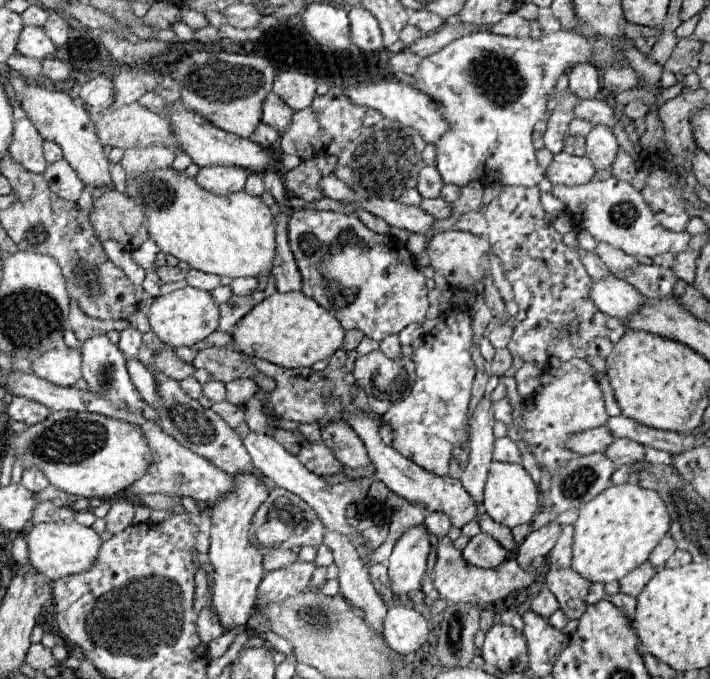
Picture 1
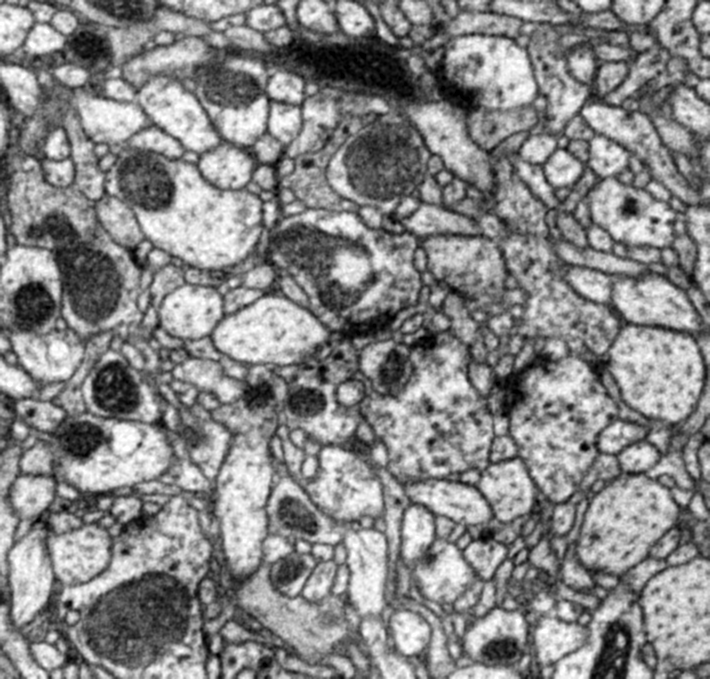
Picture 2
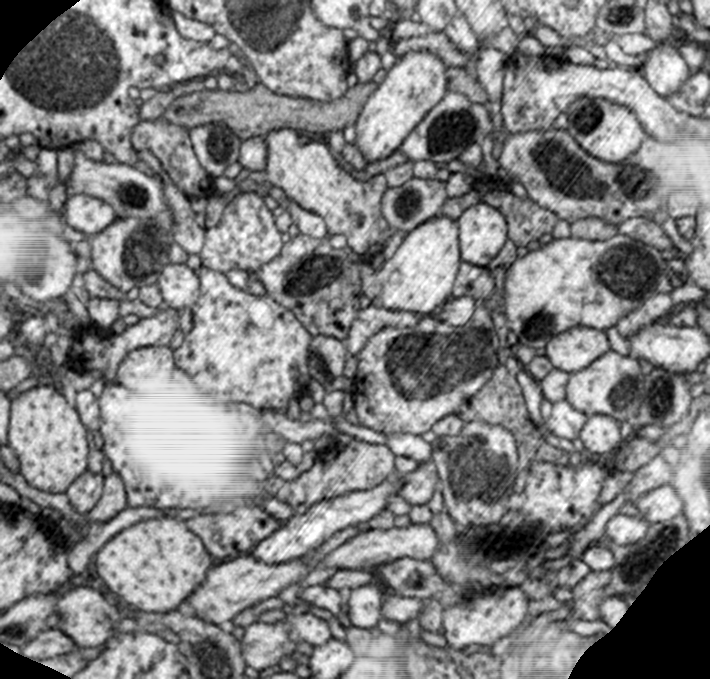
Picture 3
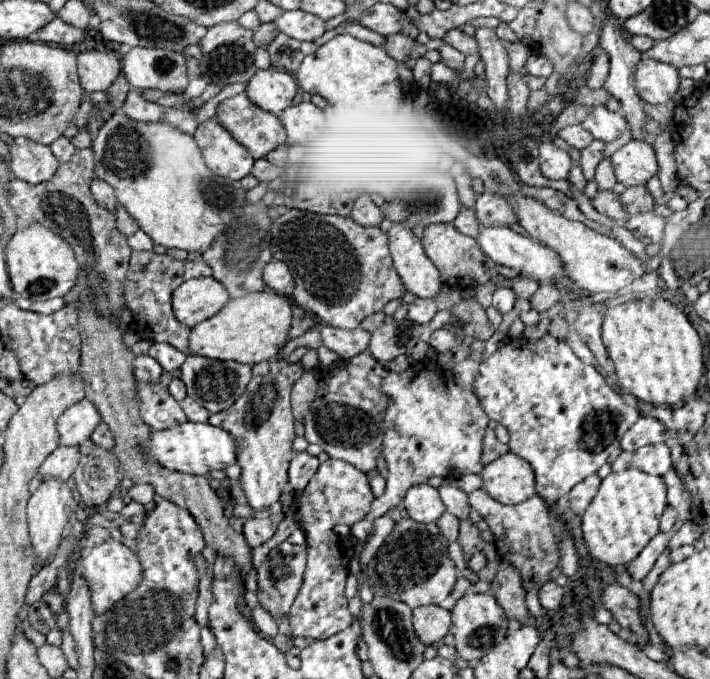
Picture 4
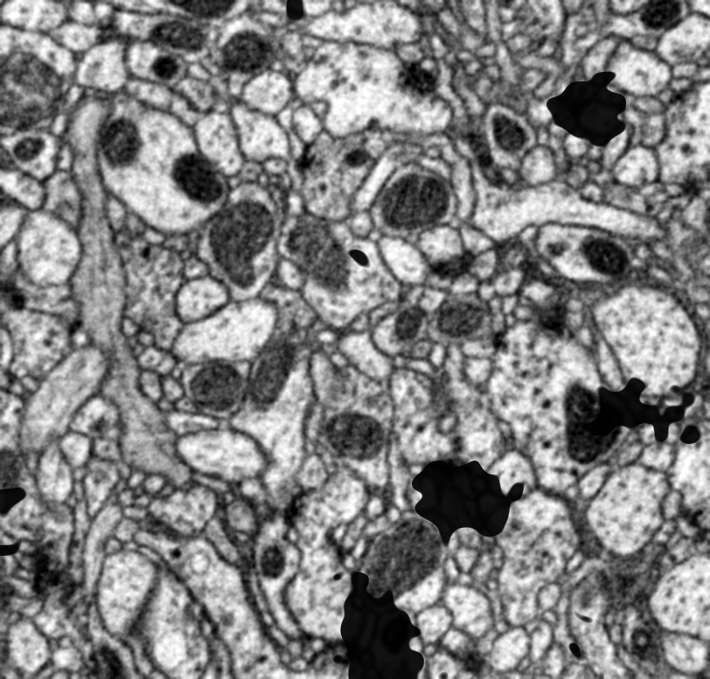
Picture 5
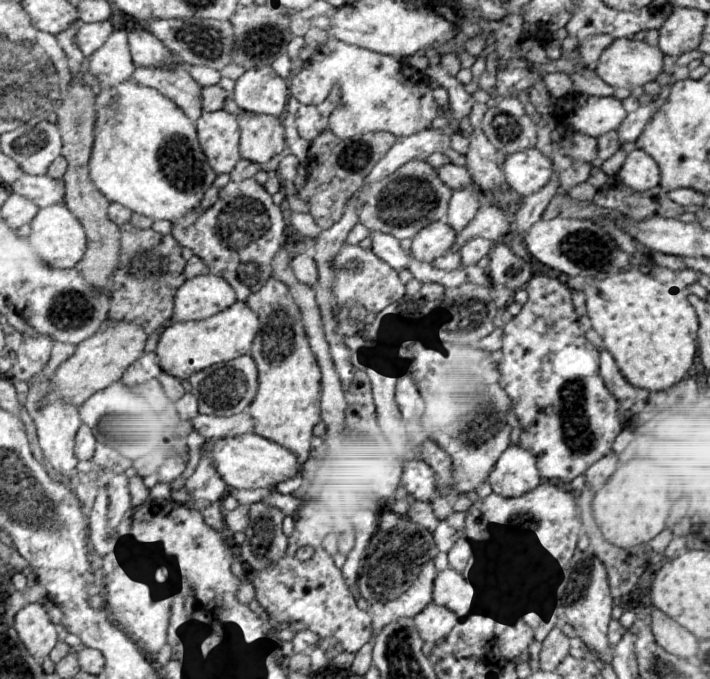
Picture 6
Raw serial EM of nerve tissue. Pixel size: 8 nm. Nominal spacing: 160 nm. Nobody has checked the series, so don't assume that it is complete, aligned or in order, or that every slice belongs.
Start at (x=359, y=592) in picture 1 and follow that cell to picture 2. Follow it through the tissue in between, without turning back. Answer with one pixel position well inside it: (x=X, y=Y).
(x=399, y=672)

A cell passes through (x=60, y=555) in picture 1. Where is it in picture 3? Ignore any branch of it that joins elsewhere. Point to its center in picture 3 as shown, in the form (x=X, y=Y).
(x=339, y=0)

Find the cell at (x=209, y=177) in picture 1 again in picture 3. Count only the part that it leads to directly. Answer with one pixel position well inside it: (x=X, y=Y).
(x=572, y=350)

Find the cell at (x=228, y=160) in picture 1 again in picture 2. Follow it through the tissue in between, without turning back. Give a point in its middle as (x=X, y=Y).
(x=171, y=108)

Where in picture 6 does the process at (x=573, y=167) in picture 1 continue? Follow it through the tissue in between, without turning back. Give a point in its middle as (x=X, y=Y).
(x=528, y=171)

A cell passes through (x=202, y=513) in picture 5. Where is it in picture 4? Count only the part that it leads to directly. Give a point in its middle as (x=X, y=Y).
(x=154, y=631)

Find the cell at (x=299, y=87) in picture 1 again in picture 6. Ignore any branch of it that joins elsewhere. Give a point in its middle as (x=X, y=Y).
(x=260, y=90)

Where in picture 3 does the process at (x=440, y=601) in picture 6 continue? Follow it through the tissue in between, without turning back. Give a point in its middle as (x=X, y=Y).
(x=46, y=267)

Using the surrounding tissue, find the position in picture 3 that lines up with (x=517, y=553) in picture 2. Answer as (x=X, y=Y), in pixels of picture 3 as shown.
(x=87, y=335)

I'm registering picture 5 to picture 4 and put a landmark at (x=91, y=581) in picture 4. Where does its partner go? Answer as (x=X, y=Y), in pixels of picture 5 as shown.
(x=91, y=581)

